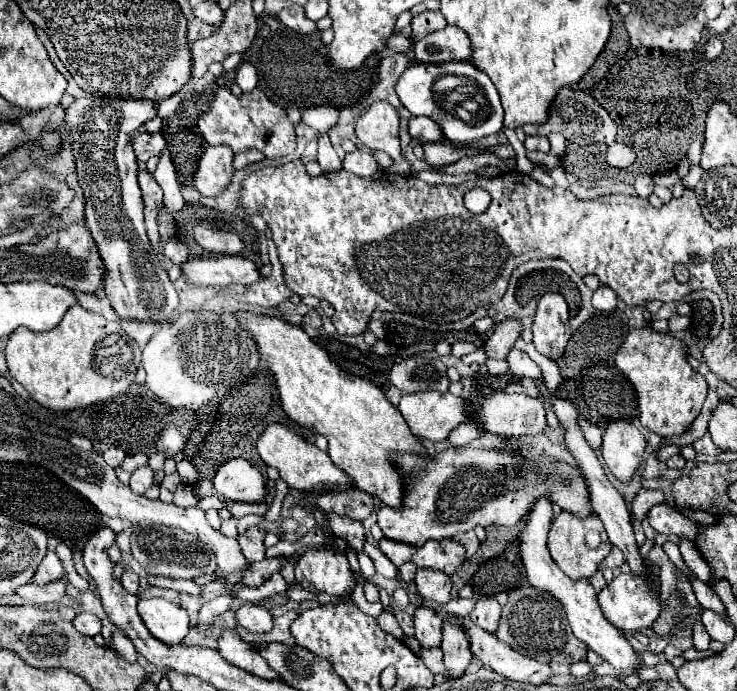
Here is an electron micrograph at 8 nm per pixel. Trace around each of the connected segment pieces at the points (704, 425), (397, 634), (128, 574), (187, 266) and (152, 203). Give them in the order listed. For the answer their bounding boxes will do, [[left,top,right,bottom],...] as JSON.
[[664,412,711,446],[377,611,405,639],[121,571,139,593],[181,255,265,287],[139,169,163,253]]

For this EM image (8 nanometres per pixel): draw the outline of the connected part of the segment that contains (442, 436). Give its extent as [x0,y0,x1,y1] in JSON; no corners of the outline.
[399,391,467,441]

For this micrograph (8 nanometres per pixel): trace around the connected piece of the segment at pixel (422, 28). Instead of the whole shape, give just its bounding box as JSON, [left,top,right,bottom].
[411,11,447,41]

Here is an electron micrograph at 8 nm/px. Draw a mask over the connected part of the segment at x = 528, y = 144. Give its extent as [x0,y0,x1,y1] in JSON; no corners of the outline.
[525,135,549,153]

